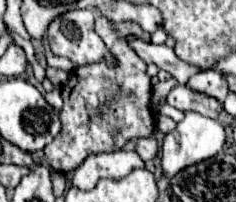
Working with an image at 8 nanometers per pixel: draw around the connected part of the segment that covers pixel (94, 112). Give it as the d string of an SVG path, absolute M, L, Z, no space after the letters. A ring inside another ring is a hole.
M96 20L96 32L104 40L110 54L116 56L118 64L108 66L106 60L76 68L70 76L70 82L62 88L64 106L60 110L62 132L54 138L52 144L44 148L46 160L56 172L74 172L90 154L114 152L120 150L132 138L152 136L154 134L154 114L150 110L150 78L146 74L146 62L122 42L122 34L138 34L150 42L138 22L120 22L118 30L110 26L110 20Z

